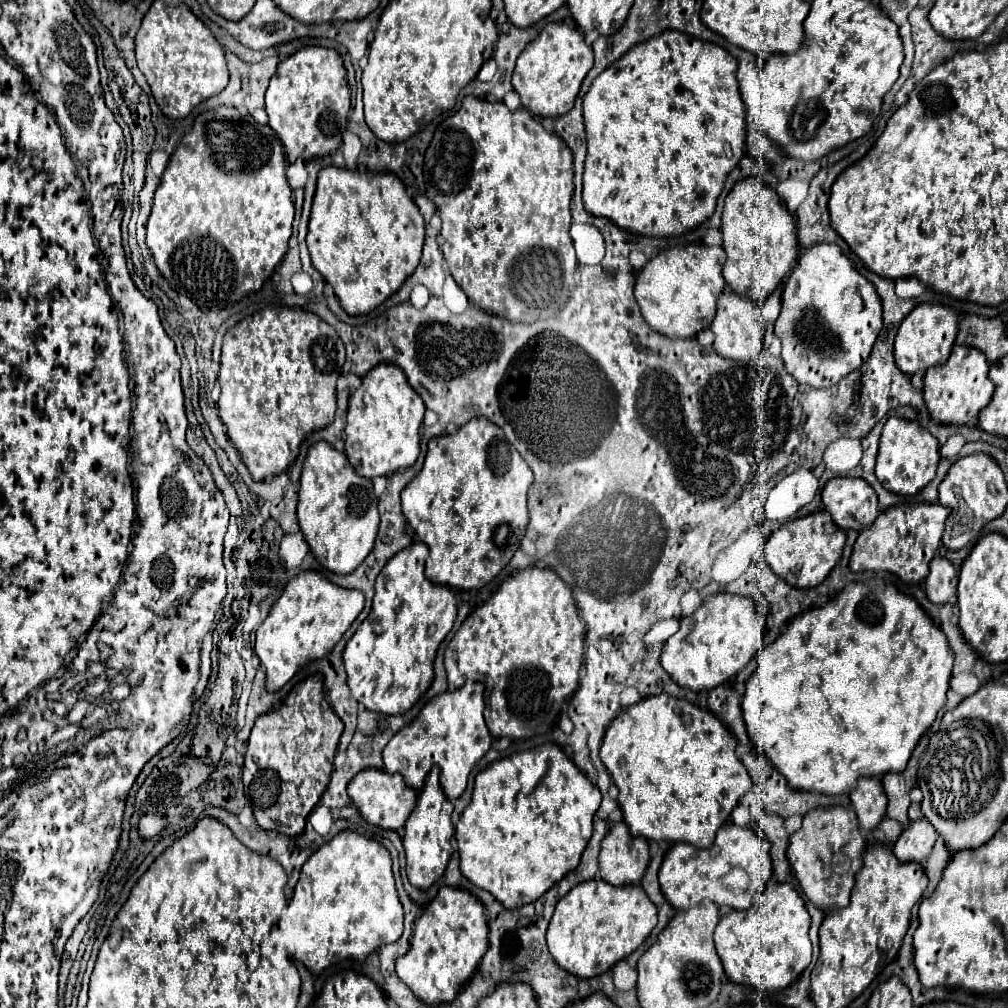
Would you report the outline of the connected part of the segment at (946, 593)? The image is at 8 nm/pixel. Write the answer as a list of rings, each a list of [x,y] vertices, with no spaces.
[[[943,556],[931,560],[931,572],[925,580],[927,598],[933,604],[953,602],[957,594],[957,568]]]

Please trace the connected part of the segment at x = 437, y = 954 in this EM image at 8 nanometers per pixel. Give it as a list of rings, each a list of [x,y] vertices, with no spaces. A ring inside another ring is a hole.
[[[443,886],[435,900],[415,922],[411,948],[397,960],[397,976],[409,984],[425,1004],[451,1002],[461,986],[473,976],[489,946],[489,924],[483,904],[461,888]]]

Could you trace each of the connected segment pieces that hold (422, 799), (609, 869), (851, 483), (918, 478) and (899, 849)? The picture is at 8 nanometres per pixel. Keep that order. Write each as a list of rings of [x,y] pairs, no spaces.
[[[435,774],[427,776],[425,788],[419,792],[417,806],[413,808],[411,816],[405,822],[405,836],[403,836],[403,846],[407,854],[407,878],[415,888],[427,890],[433,882],[437,882],[443,876],[449,864],[451,836],[453,836],[451,814],[453,814],[453,804],[443,794],[437,776]]]
[[[623,822],[609,828],[609,836],[601,842],[599,876],[615,886],[639,884],[649,864],[649,846],[645,838],[633,838]]]
[[[831,478],[821,490],[823,506],[841,530],[865,530],[879,516],[875,490],[863,478]]]
[[[891,416],[885,422],[881,440],[879,440],[877,466],[875,466],[875,474],[885,490],[893,494],[903,494],[903,496],[917,494],[921,488],[925,488],[935,478],[939,460],[941,456],[939,456],[937,438],[929,434],[925,428],[921,428],[917,422],[895,418],[895,416]]]
[[[917,820],[911,822],[899,836],[899,840],[893,846],[893,854],[901,860],[901,862],[923,862],[931,850],[935,840],[939,838],[939,834],[935,832],[935,828],[929,824],[929,820]]]

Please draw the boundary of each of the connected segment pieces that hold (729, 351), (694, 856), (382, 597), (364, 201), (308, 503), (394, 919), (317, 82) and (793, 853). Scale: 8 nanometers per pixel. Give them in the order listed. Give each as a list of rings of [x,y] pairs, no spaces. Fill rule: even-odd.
[[[723,292],[717,298],[717,314],[711,324],[715,332],[715,350],[723,358],[731,360],[757,360],[763,346],[766,322],[761,318],[761,306],[753,304],[747,296],[737,296],[735,292]]]
[[[727,822],[725,826],[719,828],[717,838],[709,848],[695,850],[693,844],[685,844],[685,842],[673,844],[673,848],[667,852],[659,868],[661,890],[669,900],[669,904],[677,910],[687,910],[689,906],[699,904],[705,896],[709,896],[717,906],[725,904],[735,910],[745,910],[753,904],[759,892],[764,891],[771,877],[769,850],[771,850],[771,844],[765,838],[761,838],[753,828],[735,826]]]
[[[413,542],[385,564],[375,582],[371,614],[345,646],[343,662],[349,690],[367,710],[381,714],[407,712],[429,688],[435,652],[455,624],[455,590],[427,580],[427,554],[423,542]]]
[[[327,166],[319,172],[309,218],[307,246],[313,266],[333,286],[347,314],[367,314],[395,294],[417,268],[425,238],[423,216],[407,196],[403,182],[391,174],[361,174]]]
[[[321,440],[309,448],[303,462],[297,518],[313,556],[327,570],[349,574],[369,556],[377,536],[379,512],[373,484],[355,474],[343,452]]]
[[[351,830],[339,832],[307,858],[292,891],[288,906],[271,929],[271,941],[279,958],[287,956],[293,964],[296,961],[303,962],[313,974],[319,974],[331,964],[347,958],[363,962],[373,950],[399,940],[403,934],[403,906],[395,890],[391,856],[387,848],[377,840],[357,836]]]
[[[307,46],[303,50],[297,50],[289,58],[285,58],[277,66],[275,76],[269,82],[269,88],[265,94],[265,108],[269,114],[269,126],[281,138],[289,162],[295,162],[297,158],[311,160],[311,158],[335,152],[341,146],[341,136],[347,130],[347,116],[351,110],[347,72],[343,68],[343,60],[337,54],[337,50],[323,48],[323,46]]]
[[[829,806],[817,808],[803,816],[803,826],[791,834],[787,856],[805,896],[819,908],[845,908],[855,884],[855,874],[861,870],[861,852],[865,840],[857,826],[857,816],[851,808]]]

